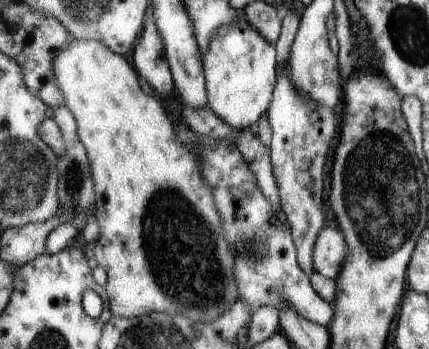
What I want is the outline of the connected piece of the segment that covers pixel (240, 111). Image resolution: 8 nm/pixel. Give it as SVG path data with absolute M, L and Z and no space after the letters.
M243 17L234 19L234 23L222 26L210 39L208 51L202 55L203 71L206 81L208 106L212 112L234 129L246 129L256 126L258 120L269 111L273 100L273 90L277 86L278 51L275 43L270 43L265 36L253 28Z

